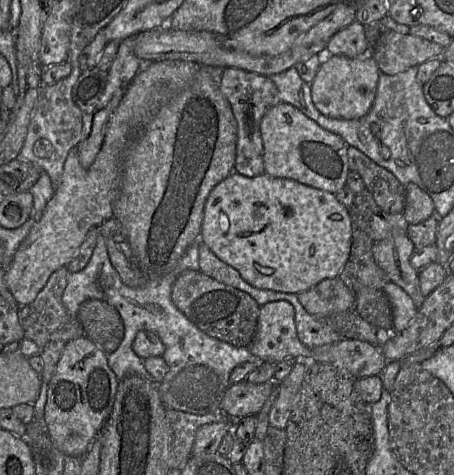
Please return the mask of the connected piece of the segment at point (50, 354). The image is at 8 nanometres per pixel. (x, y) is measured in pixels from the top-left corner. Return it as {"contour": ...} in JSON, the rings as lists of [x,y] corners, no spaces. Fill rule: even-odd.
{"contour":[[[61,267],[54,271],[34,301],[20,306],[18,310],[24,338],[33,341],[37,345],[38,355],[43,360],[42,383],[48,384],[53,377],[66,344],[85,335],[77,315],[72,315],[62,302],[62,294],[67,285],[68,274],[67,267]]]}

